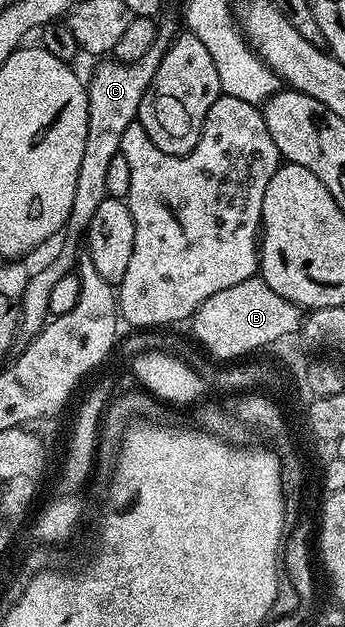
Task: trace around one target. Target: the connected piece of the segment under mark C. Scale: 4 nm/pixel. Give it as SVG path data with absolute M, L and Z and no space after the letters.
M159 40L139 61L126 64L116 60L105 60L101 67L87 78L89 92L89 127L87 128L87 144L83 144L83 160L79 163L79 180L75 180L75 200L71 200L71 212L63 227L65 247L46 264L42 270L34 269L29 275L27 288L19 299L19 330L22 335L32 336L45 328L50 321L49 305L51 304L51 288L55 288L58 280L63 280L75 266L79 251L77 241L86 237L91 216L95 216L99 204L109 197L107 192L107 171L111 159L121 152L123 132L132 122L137 121L137 109L143 100L143 92L151 84L155 72L165 53L166 43Z

